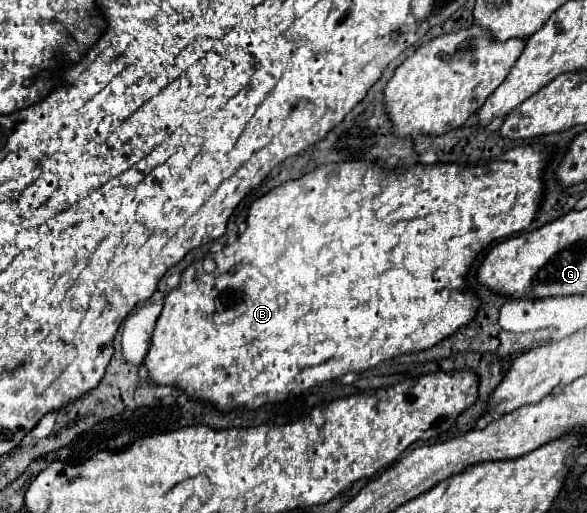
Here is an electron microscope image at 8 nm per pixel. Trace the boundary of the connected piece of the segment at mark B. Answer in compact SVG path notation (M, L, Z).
M522 145L516 147L516 163L512 161L486 161L482 165L414 165L404 171L386 171L378 165L366 163L342 163L342 165L324 165L304 175L302 179L288 181L262 199L258 199L248 213L246 231L236 239L236 243L224 247L216 257L216 271L206 273L202 261L192 263L180 279L180 285L172 289L164 301L162 313L156 321L150 349L144 357L144 369L148 371L148 379L156 385L172 385L178 391L192 395L196 399L204 399L218 407L220 411L230 411L234 407L250 407L260 409L268 403L284 403L288 395L302 393L314 385L320 385L330 379L344 377L346 373L362 373L370 367L376 367L382 361L394 359L398 355L424 351L434 347L444 337L452 335L458 327L470 323L476 315L480 301L466 289L464 277L474 261L474 257L486 249L490 243L510 237L514 233L524 231L542 201L542 169L546 165L546 149L540 145Z

